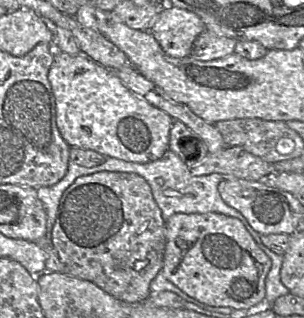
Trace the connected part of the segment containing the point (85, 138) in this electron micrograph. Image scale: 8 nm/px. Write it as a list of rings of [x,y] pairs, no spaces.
[[[55,50],[48,80],[55,99],[56,125],[69,147],[94,150],[106,158],[136,163],[157,160],[168,150],[172,117],[128,89],[113,70],[104,68],[83,54],[69,55]]]

